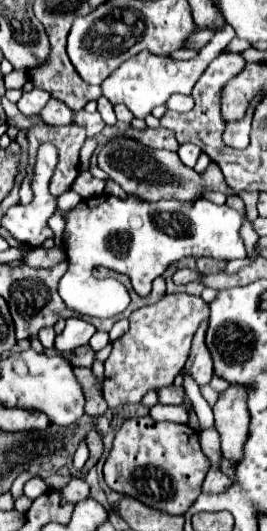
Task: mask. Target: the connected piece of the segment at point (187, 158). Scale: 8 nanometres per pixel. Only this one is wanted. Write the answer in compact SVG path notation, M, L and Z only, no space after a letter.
M192 143L180 144L177 150L181 161L190 168L194 168L201 152L201 149Z

